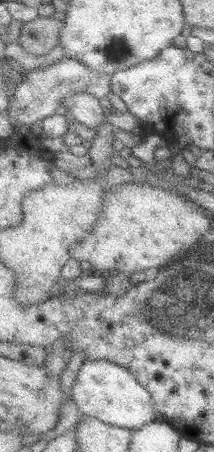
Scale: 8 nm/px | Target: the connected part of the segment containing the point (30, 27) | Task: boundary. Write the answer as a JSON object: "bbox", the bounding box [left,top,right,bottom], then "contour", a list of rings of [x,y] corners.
{"bbox":[19,17,64,57],"contour":[[[38,17],[22,25],[19,44],[23,46],[25,53],[47,57],[49,50],[59,46],[58,32],[63,25],[64,21],[59,21],[57,17]]]}

